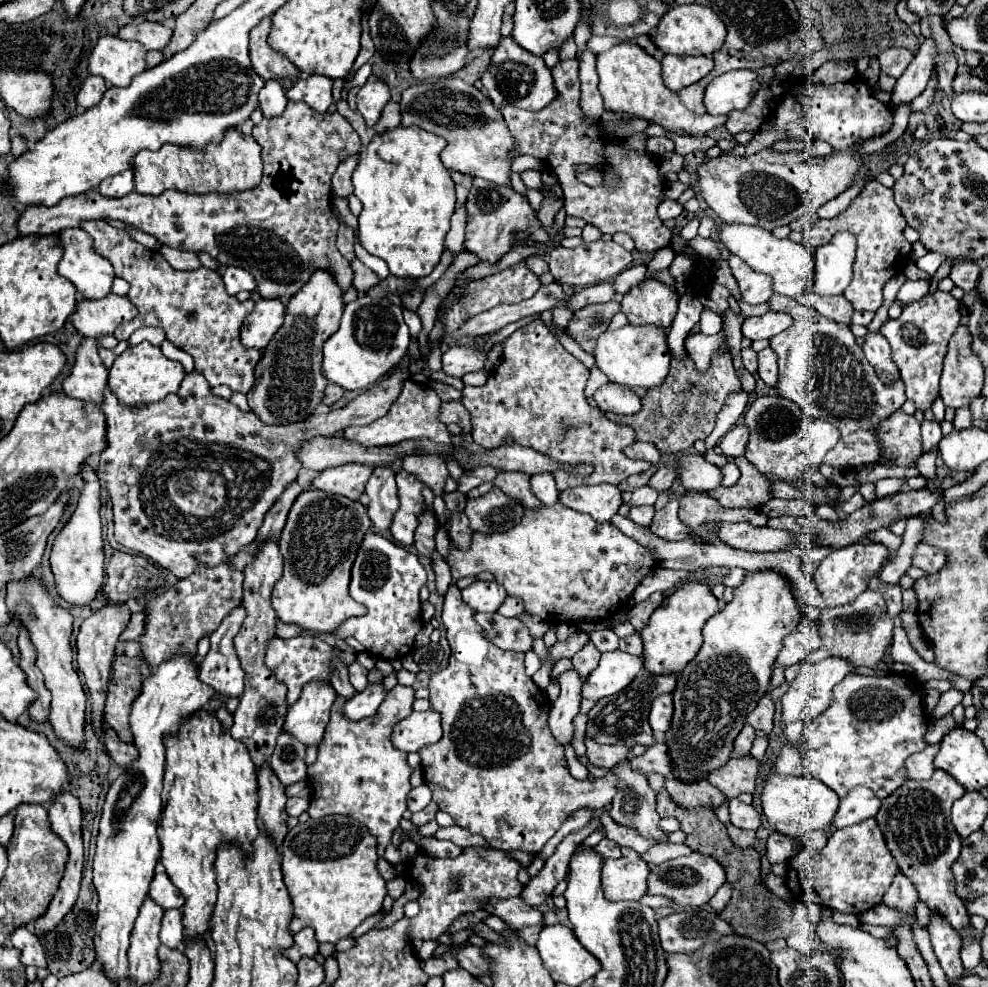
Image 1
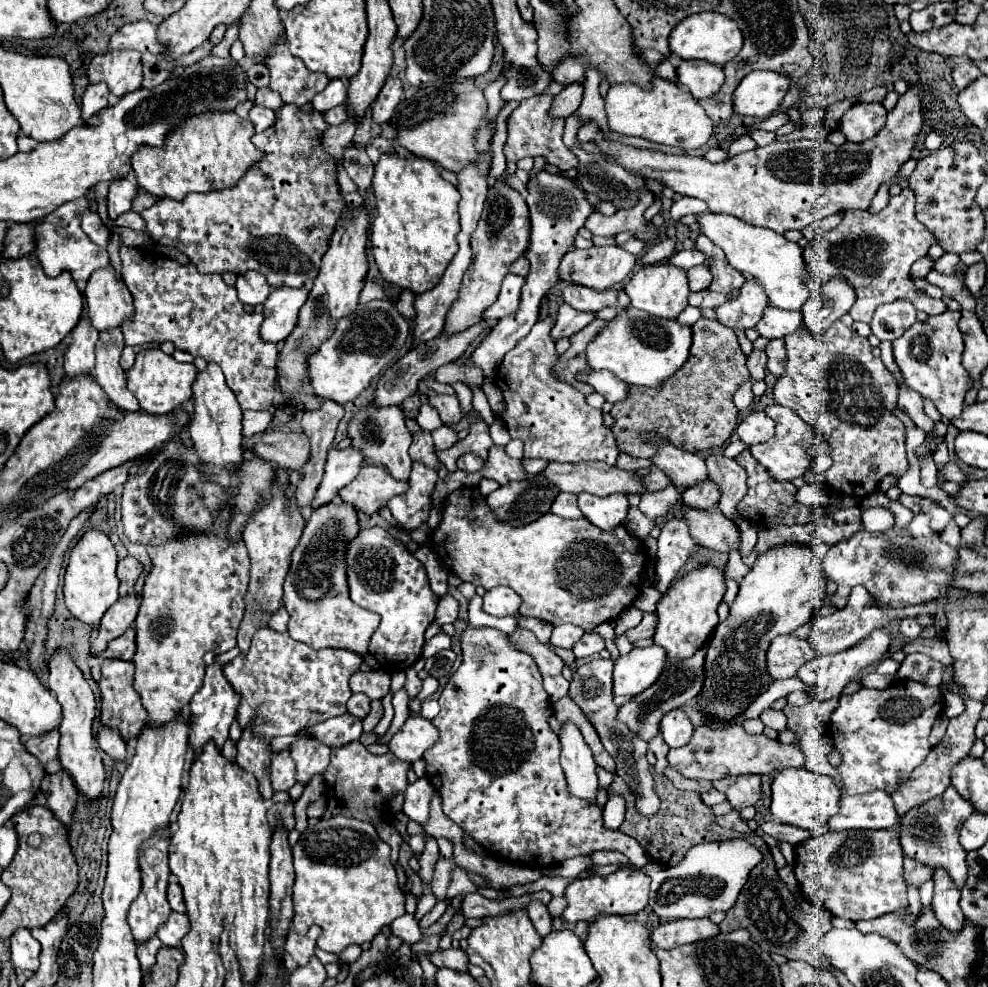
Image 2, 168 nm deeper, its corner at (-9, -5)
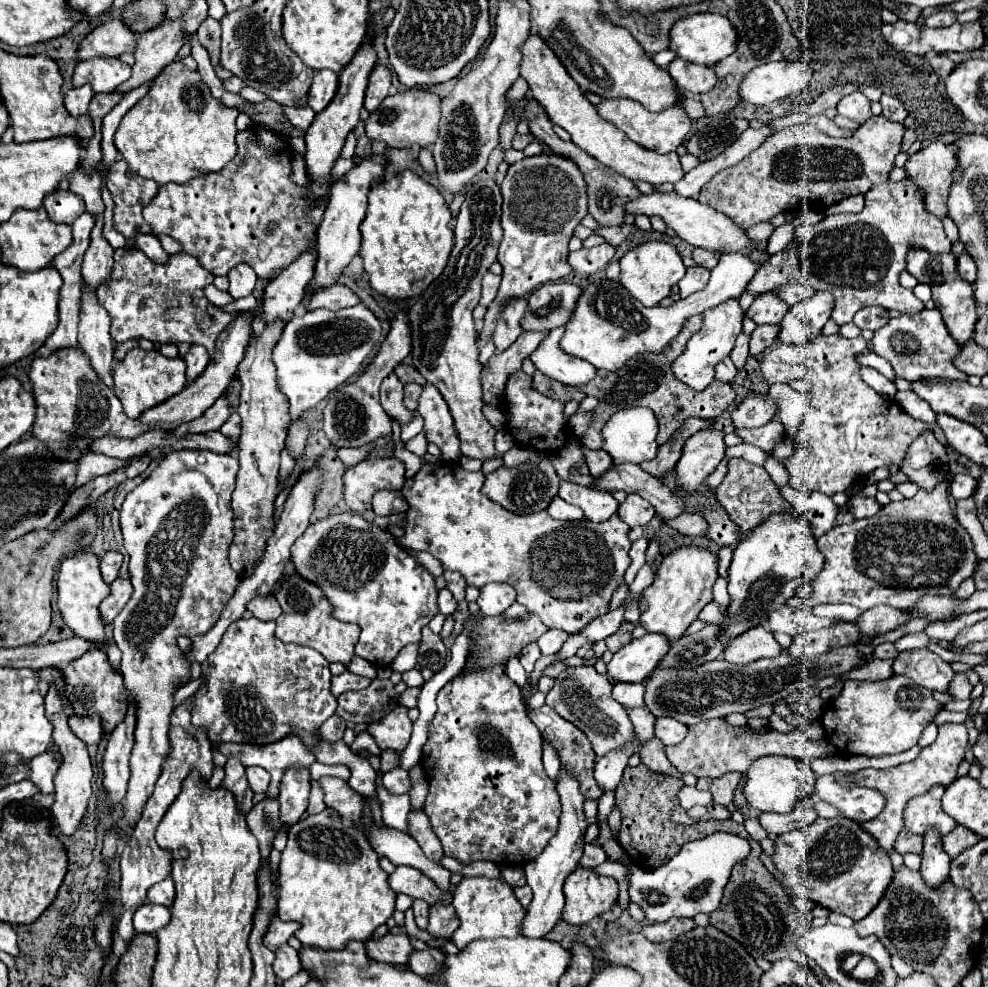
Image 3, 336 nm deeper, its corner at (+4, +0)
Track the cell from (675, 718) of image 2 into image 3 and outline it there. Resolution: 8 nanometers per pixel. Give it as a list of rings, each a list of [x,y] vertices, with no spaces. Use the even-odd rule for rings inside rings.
[[[659,718],[655,724],[655,736],[665,744],[679,744],[685,736],[687,736],[687,726],[683,726],[681,722],[673,720],[673,718]]]

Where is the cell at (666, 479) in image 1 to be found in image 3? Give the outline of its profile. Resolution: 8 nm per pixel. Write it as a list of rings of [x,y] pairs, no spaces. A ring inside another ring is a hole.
[[[627,494],[625,502],[619,504],[617,514],[625,524],[633,528],[633,526],[645,526],[655,516],[655,508],[639,494]]]

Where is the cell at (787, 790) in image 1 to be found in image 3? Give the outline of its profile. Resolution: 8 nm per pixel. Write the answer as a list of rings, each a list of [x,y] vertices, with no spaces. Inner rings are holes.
[[[787,756],[757,758],[745,774],[743,796],[759,812],[791,812],[801,798],[813,794],[815,780],[817,780],[815,772],[809,768],[807,762],[799,758],[787,758]]]

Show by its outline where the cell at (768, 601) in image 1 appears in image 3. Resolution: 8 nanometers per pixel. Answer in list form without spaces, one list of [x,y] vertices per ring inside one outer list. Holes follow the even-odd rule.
[[[773,514],[763,520],[759,528],[749,532],[733,552],[733,562],[729,566],[731,606],[723,620],[727,626],[721,632],[721,640],[727,642],[749,628],[763,624],[771,610],[783,606],[799,586],[823,570],[823,562],[825,560],[817,550],[817,538],[809,520],[799,514]]]

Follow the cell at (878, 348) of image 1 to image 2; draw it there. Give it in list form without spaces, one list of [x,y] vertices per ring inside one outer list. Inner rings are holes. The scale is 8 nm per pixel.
[[[904,381],[898,383],[898,407],[920,427],[926,435],[932,431],[932,421],[926,417],[924,407],[922,407],[922,395],[918,391],[912,391]]]

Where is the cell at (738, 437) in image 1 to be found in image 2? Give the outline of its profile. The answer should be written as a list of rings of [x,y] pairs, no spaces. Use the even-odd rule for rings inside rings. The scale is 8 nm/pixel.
[[[756,411],[756,413],[750,413],[736,427],[736,433],[738,433],[738,439],[742,443],[746,443],[748,447],[752,447],[752,445],[758,445],[758,443],[768,441],[774,435],[774,425],[776,423],[772,419],[768,419],[764,415],[764,411]]]

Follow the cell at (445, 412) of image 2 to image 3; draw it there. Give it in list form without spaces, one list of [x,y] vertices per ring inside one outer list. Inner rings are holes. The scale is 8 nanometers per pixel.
[[[405,384],[403,390],[405,390],[405,398],[403,398],[405,406],[409,410],[417,410],[417,400],[419,400],[419,394],[421,394],[421,386],[419,384]]]

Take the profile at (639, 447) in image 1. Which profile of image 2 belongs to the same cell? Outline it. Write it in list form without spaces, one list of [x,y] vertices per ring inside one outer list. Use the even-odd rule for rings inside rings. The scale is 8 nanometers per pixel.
[[[620,453],[616,465],[618,465],[620,469],[624,469],[624,471],[636,471],[636,469],[642,469],[642,467],[652,467],[652,461],[650,461],[650,459],[638,459],[638,457]]]

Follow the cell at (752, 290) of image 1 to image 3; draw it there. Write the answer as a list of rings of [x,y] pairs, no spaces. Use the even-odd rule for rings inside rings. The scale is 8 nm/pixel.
[[[727,300],[707,312],[703,312],[703,326],[699,328],[699,332],[695,332],[683,354],[673,362],[671,370],[673,374],[683,382],[687,384],[691,390],[695,392],[703,392],[711,382],[713,382],[713,376],[715,376],[715,366],[725,358],[729,356],[729,352],[733,350],[735,346],[735,338],[737,334],[743,330],[741,326],[741,320],[743,320],[743,310],[739,306],[739,300]]]

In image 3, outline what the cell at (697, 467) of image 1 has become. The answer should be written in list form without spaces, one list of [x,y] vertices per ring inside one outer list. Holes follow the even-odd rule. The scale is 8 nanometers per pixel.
[[[627,408],[613,414],[607,424],[603,426],[603,450],[611,456],[613,464],[641,464],[645,460],[655,458],[657,454],[657,420],[647,408]]]

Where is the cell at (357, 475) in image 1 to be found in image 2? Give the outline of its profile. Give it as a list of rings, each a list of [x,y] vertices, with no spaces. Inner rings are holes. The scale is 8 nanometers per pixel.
[[[362,465],[360,473],[352,483],[342,487],[338,495],[346,501],[356,505],[366,515],[376,513],[380,507],[388,503],[390,497],[400,495],[408,489],[408,483],[392,479],[386,467],[380,465]]]

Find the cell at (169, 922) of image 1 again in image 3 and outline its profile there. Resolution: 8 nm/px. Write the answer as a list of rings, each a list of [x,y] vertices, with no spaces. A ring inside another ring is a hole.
[[[145,902],[133,914],[133,926],[135,926],[135,932],[155,934],[159,928],[163,928],[169,922],[169,918],[171,918],[169,908],[157,906],[157,904],[151,904],[151,902]]]

